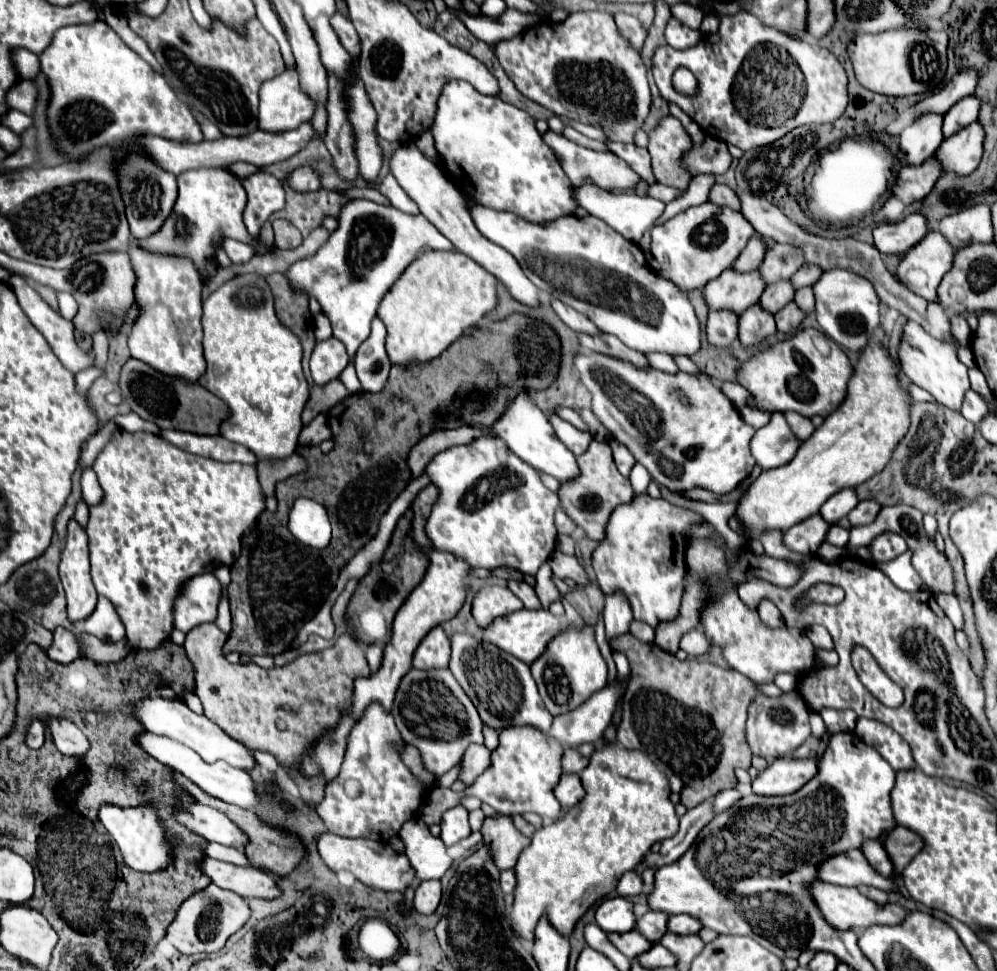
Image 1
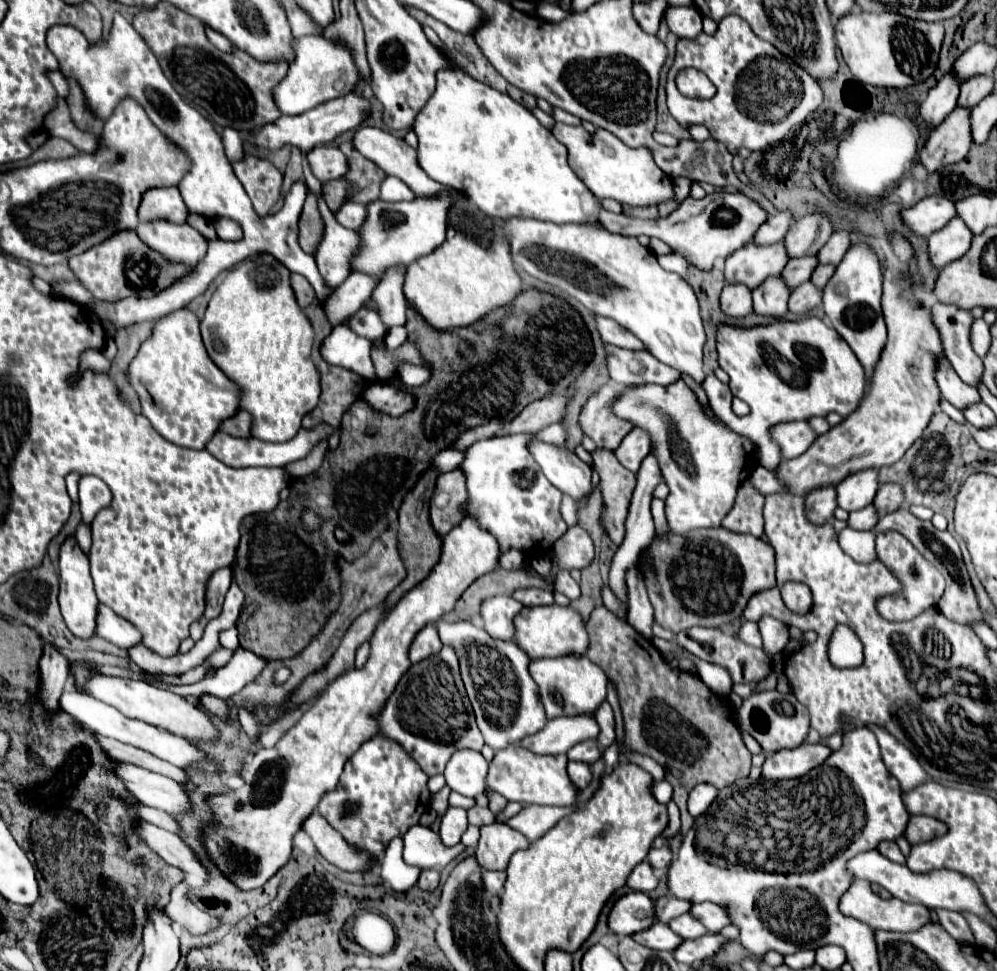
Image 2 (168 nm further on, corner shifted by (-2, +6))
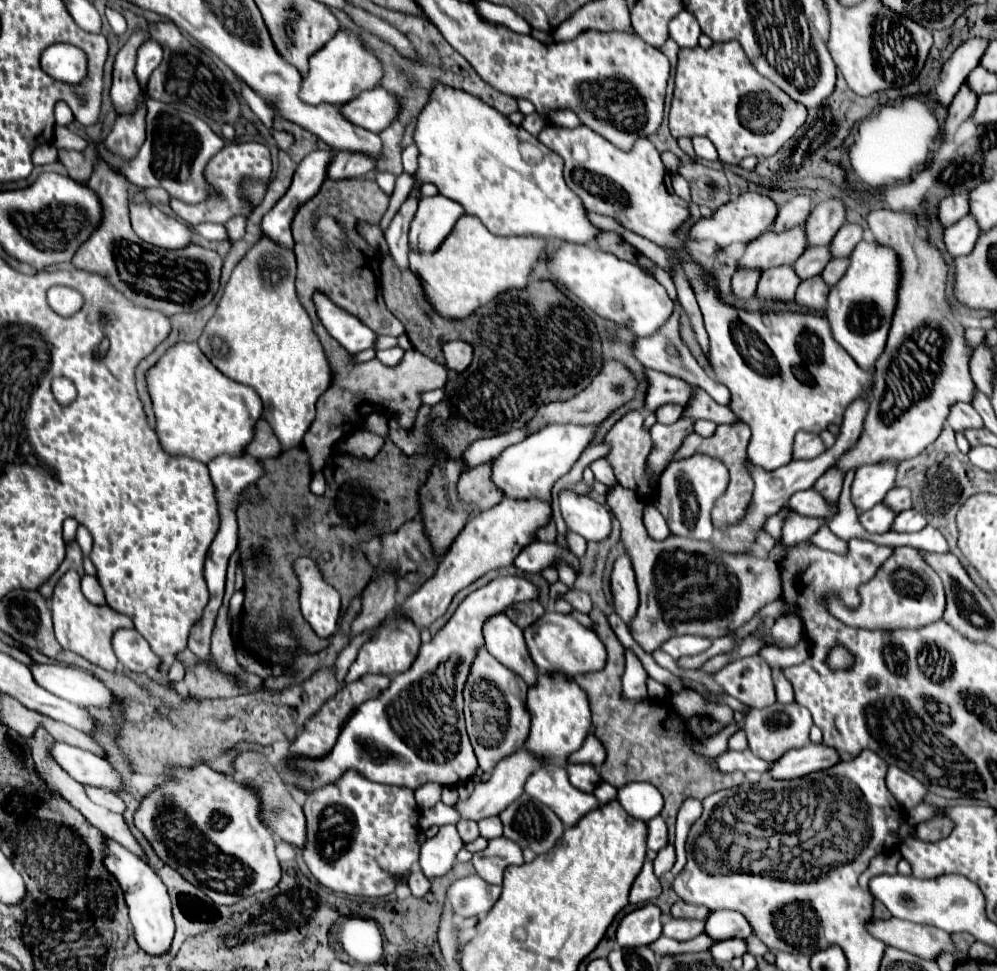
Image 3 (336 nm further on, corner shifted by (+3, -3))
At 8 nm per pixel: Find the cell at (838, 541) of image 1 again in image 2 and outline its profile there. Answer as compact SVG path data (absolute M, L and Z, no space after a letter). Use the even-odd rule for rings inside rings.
M868 505L864 509L858 509L854 513L850 513L850 519L848 519L848 525L852 529L874 529L874 525L878 523L878 511L874 505Z

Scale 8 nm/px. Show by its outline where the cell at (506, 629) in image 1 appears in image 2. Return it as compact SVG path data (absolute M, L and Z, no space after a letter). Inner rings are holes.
M546 605L546 607L524 607L516 623L516 635L514 641L524 649L532 659L538 657L584 657L590 645L590 637L586 631L586 623L578 611L572 607L560 607L560 605Z

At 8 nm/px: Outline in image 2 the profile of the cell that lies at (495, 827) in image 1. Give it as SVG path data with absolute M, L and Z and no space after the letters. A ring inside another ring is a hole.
M500 823L484 825L480 829L476 859L482 865L482 869L504 871L510 857L518 849L528 849L528 845L530 845L528 839L520 831L508 825L500 825Z

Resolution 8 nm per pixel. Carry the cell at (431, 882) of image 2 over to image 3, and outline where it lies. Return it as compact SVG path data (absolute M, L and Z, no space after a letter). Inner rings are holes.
M415 868L411 874L409 874L409 888L411 888L411 894L413 896L417 896L417 898L423 898L427 892L429 892L429 888L431 888L431 882L425 878L425 874L419 870L419 868Z

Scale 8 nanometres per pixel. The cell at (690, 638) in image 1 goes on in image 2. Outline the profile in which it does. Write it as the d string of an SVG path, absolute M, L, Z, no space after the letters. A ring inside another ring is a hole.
M692 627L688 631L682 631L676 635L676 643L680 647L684 647L686 651L690 651L692 655L716 663L720 667L724 667L734 683L752 683L752 681L764 681L770 673L772 673L772 663L766 657L766 653L762 649L750 647L738 639L734 639L732 635L728 635L722 629L700 629L700 627Z

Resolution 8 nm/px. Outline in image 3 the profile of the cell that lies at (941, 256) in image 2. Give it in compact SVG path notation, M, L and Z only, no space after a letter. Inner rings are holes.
M965 216L945 230L943 242L949 248L949 254L953 258L959 258L973 250L977 236L979 236L979 228L977 228L975 220L971 216Z

